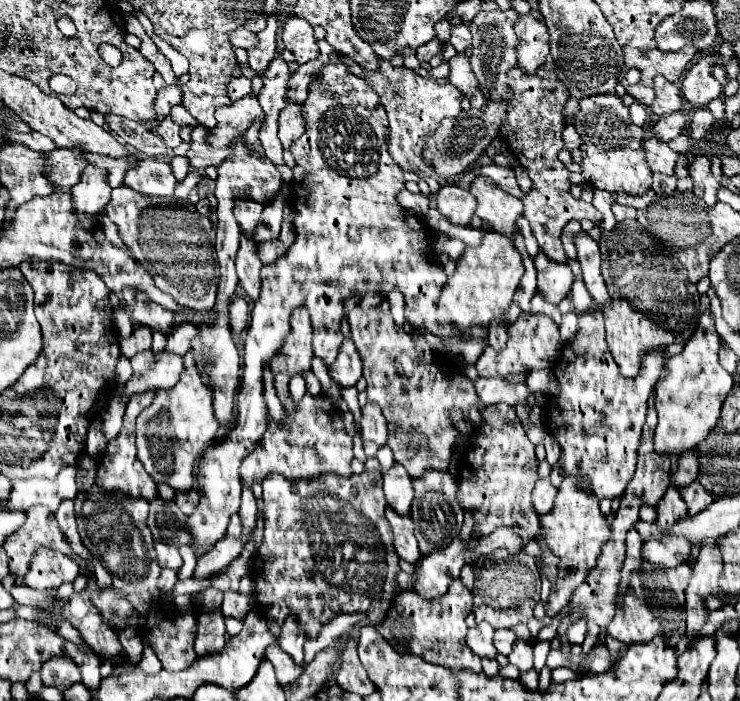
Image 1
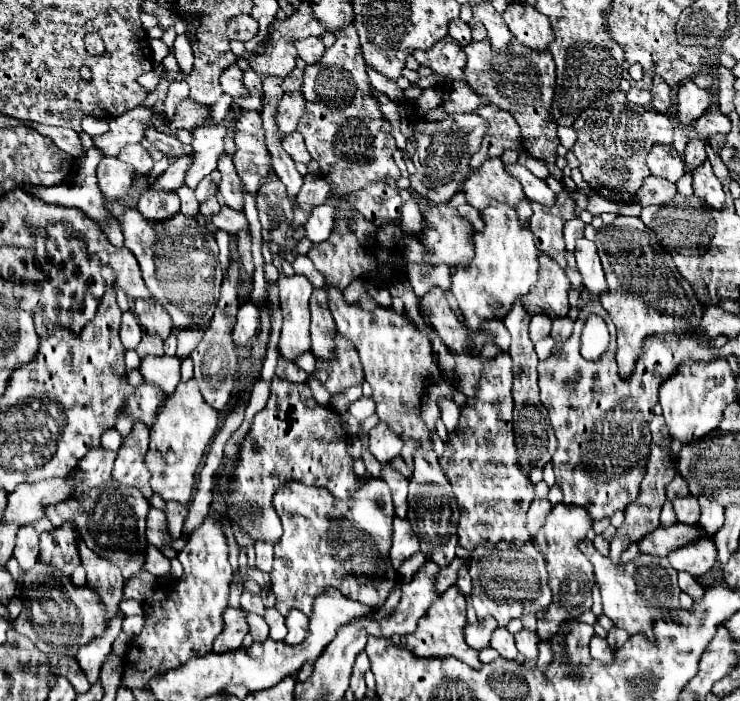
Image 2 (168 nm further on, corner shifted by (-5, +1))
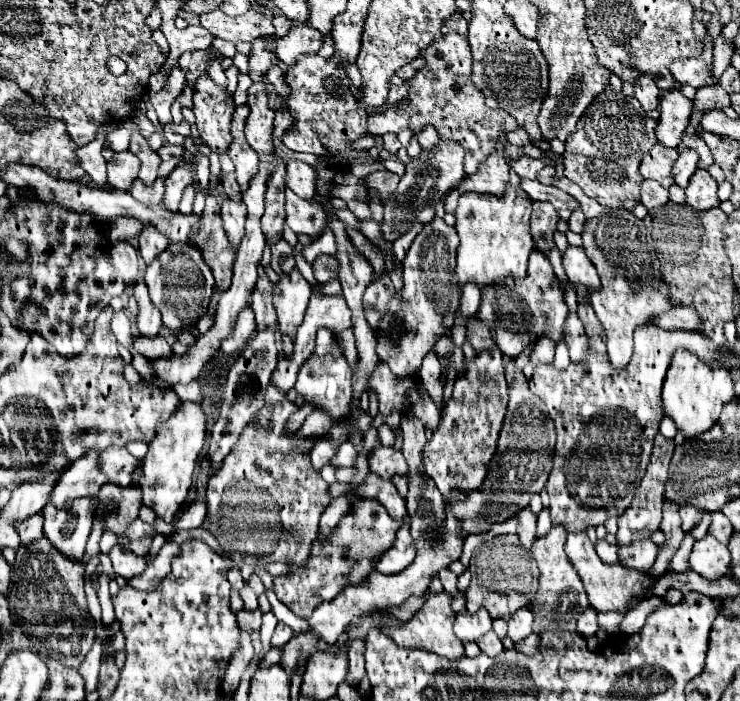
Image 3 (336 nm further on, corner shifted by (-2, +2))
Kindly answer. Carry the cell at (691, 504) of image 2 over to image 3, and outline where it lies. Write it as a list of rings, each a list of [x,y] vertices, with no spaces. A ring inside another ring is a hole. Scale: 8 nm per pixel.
[[[684,504],[680,506],[680,518],[682,518],[682,530],[690,530],[692,526],[696,526],[702,520],[704,512],[692,504]]]

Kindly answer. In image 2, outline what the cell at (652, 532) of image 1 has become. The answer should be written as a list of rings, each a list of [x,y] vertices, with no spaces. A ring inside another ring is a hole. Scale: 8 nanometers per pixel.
[[[677,523],[671,527],[659,527],[651,535],[647,535],[645,539],[639,541],[639,551],[647,553],[647,555],[665,557],[669,551],[673,551],[685,543],[691,543],[701,535],[707,535],[707,533],[697,525]]]

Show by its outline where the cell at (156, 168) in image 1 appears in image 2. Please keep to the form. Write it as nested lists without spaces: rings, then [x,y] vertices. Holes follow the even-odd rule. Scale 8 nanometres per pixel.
[[[147,187],[139,197],[137,209],[145,217],[145,221],[165,221],[179,211],[179,197],[173,191],[167,193]]]

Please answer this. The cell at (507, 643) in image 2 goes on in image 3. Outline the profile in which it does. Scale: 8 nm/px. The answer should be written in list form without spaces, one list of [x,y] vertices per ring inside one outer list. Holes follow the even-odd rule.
[[[488,632],[486,636],[482,636],[482,640],[478,640],[478,646],[482,648],[482,652],[486,652],[488,656],[498,656],[500,652],[504,652],[502,640],[496,636],[496,632]]]

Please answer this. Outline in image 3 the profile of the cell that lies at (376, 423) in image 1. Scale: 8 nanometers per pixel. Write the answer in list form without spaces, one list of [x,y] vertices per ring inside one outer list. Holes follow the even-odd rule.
[[[378,446],[370,452],[368,458],[370,458],[370,470],[386,480],[390,480],[394,474],[408,472],[402,450],[396,450],[394,446]]]

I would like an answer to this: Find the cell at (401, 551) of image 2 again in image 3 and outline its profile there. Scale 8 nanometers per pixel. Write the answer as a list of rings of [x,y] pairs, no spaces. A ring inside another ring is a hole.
[[[404,522],[400,526],[400,530],[396,532],[396,540],[394,546],[390,550],[386,550],[382,554],[382,558],[376,564],[376,570],[382,574],[394,574],[394,572],[402,572],[402,568],[406,568],[408,564],[412,564],[416,548],[414,548],[414,540],[410,536],[410,526]]]

